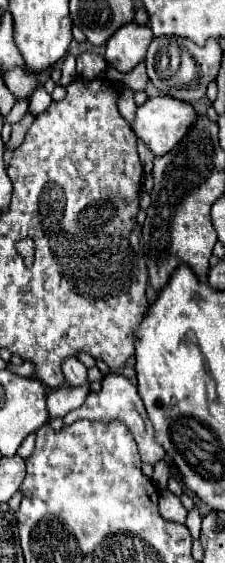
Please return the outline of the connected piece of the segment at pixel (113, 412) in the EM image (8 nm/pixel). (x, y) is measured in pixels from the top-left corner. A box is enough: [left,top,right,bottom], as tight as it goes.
[63,374,165,464]

